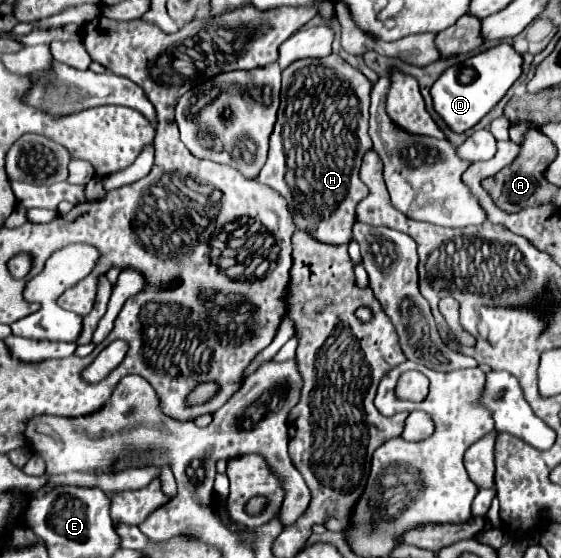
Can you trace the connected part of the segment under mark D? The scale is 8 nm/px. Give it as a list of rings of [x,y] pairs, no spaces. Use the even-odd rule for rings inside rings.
[[[505,42],[485,52],[479,52],[475,56],[461,58],[453,66],[449,66],[431,88],[435,112],[455,132],[465,132],[473,128],[507,94],[513,82],[521,76],[521,64],[523,64],[521,54],[517,54],[515,48]]]

